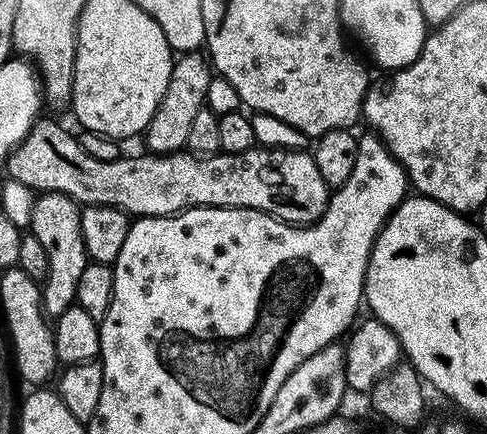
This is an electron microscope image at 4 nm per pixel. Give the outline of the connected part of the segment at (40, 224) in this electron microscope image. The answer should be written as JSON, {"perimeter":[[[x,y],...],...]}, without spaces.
{"perimeter":[[[41,193],[33,198],[27,229],[32,237],[39,239],[43,251],[47,251],[49,270],[41,285],[41,305],[50,319],[63,315],[63,311],[74,305],[83,267],[87,267],[91,260],[81,230],[81,211],[82,206],[78,202],[62,193]]]}

